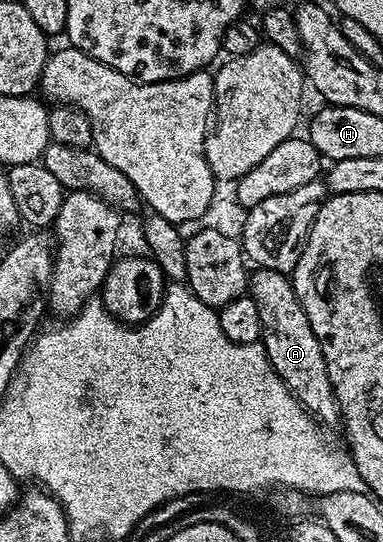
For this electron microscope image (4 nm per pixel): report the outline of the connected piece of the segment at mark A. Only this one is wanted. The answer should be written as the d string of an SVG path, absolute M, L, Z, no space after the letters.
M259 267L249 276L248 294L252 301L256 301L256 309L260 312L260 341L268 353L272 369L276 369L284 385L319 424L337 424L340 419L338 398L328 377L328 365L320 341L316 341L316 333L312 333L312 325L308 325L308 317L296 297L293 282L283 272Z

